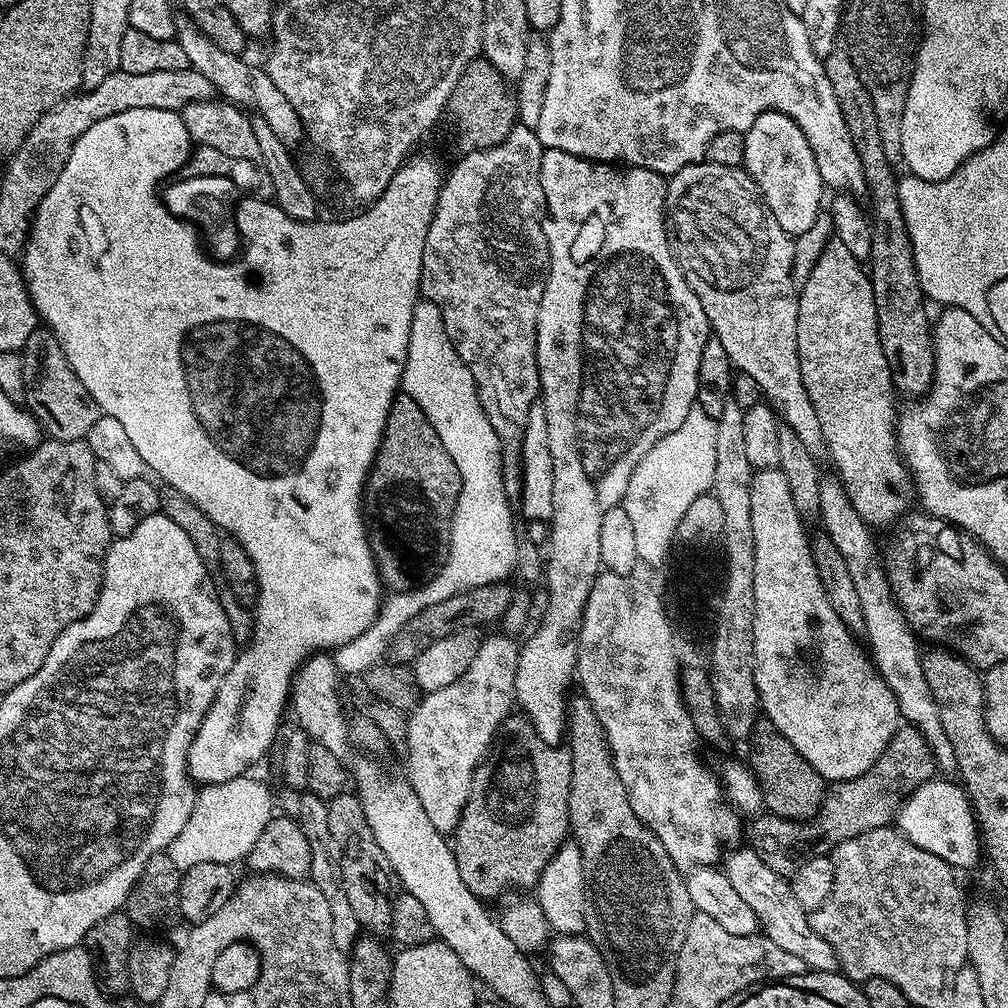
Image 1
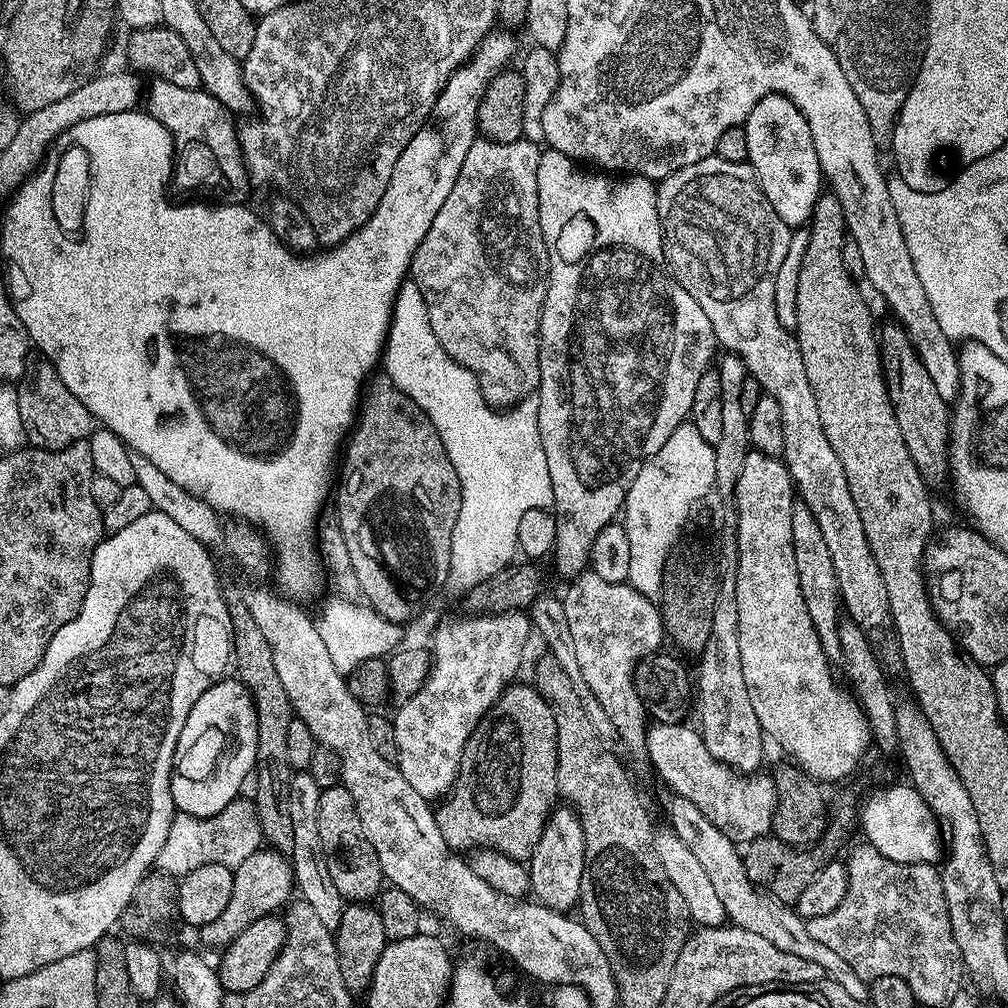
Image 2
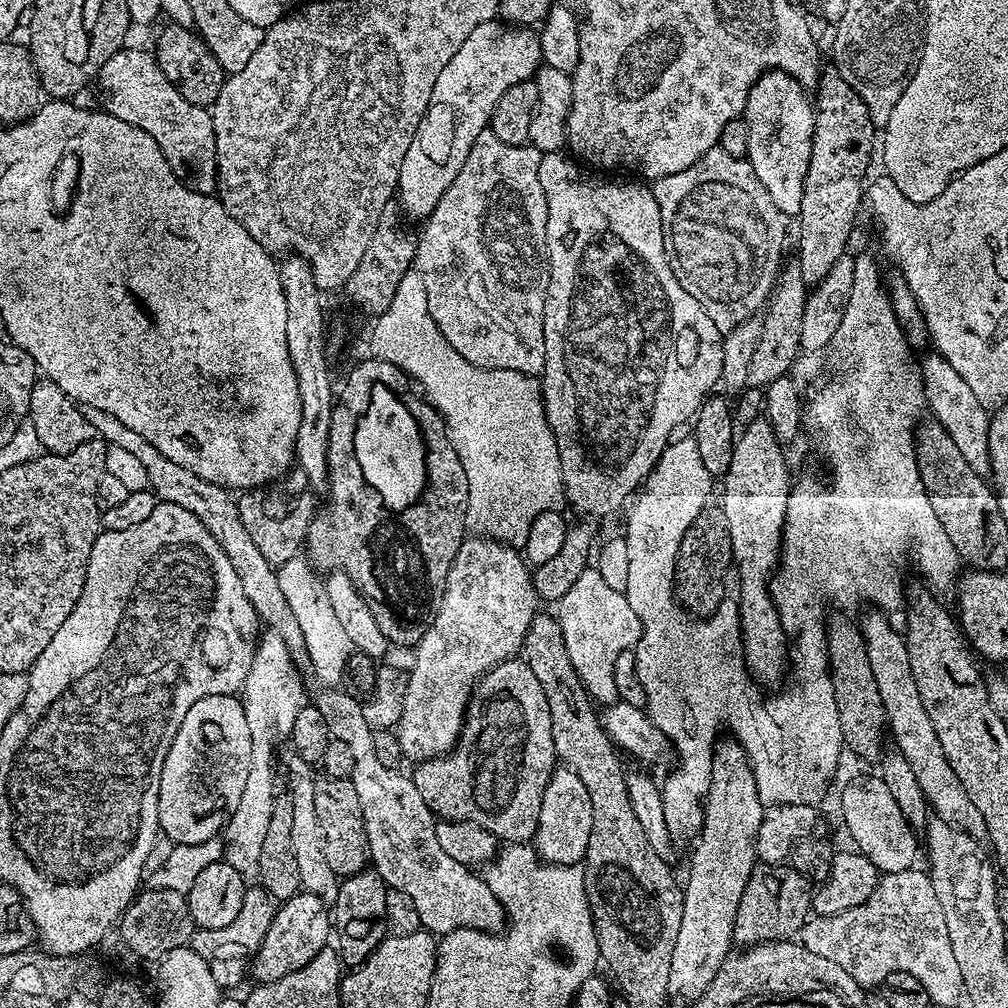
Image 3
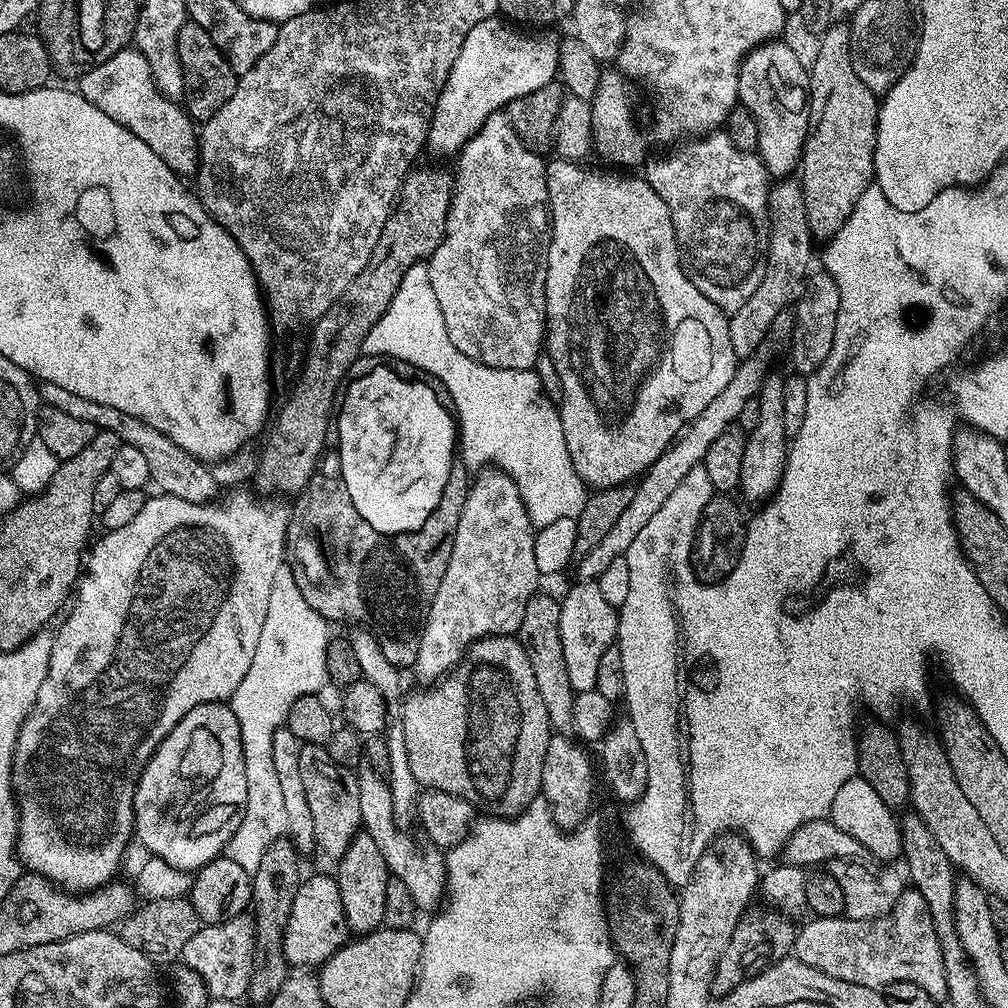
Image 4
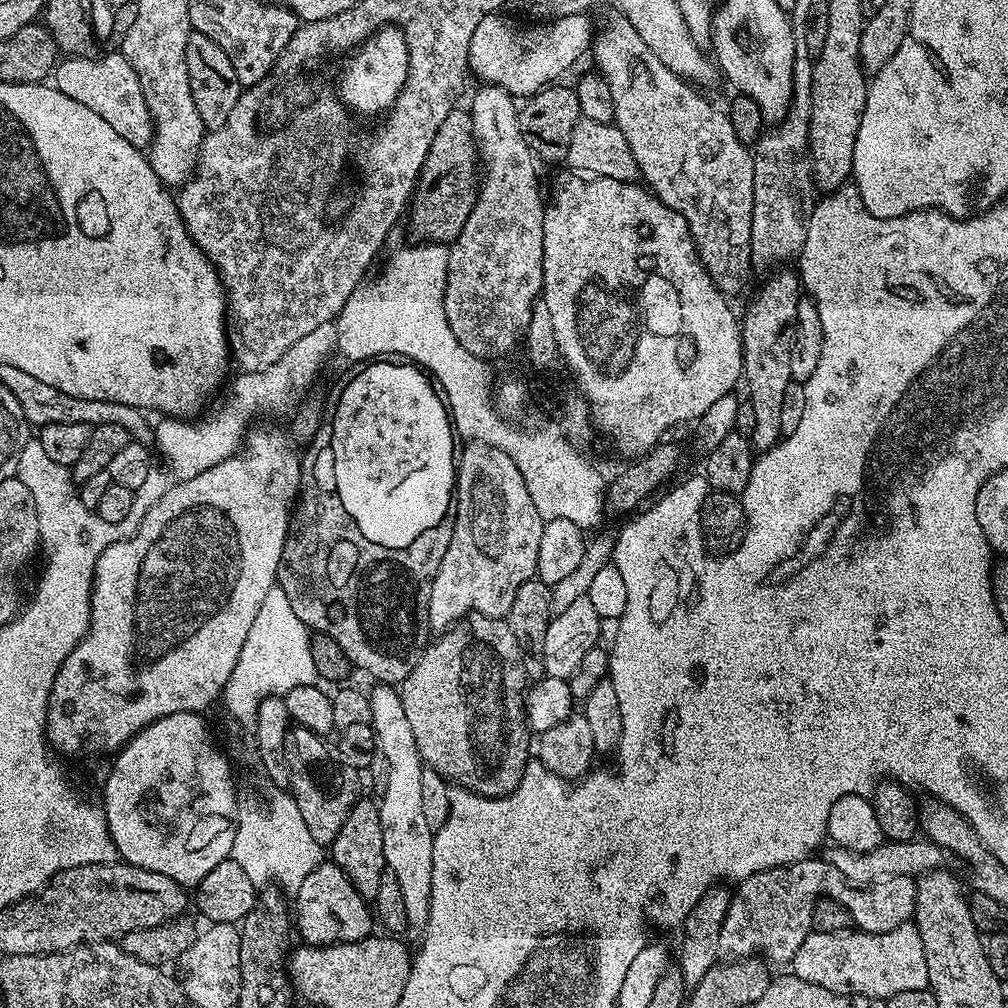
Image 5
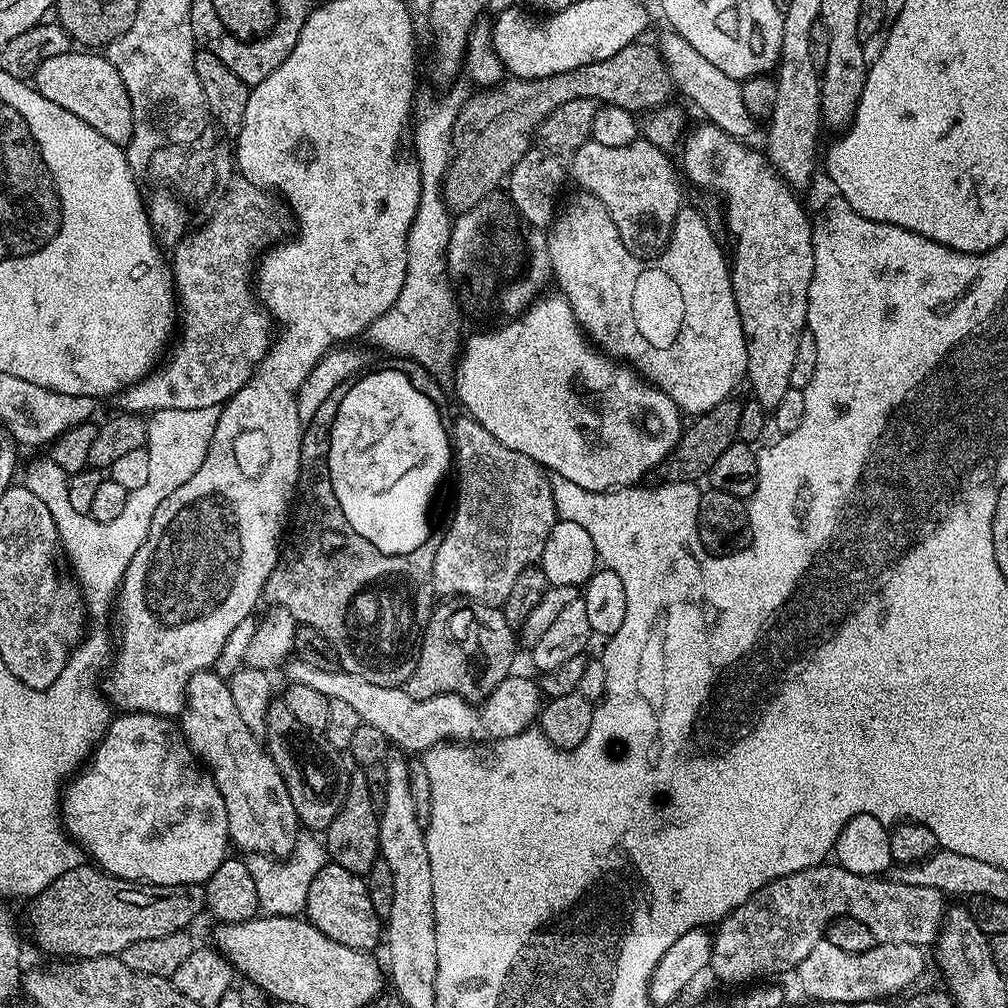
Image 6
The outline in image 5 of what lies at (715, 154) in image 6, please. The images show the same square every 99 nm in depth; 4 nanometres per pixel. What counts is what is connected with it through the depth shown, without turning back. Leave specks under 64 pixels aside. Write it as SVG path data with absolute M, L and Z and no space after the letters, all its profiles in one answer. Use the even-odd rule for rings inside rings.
M780 270L764 284L764 289L752 300L748 313L742 316L742 339L744 341L743 383L748 383L747 399L754 406L753 449L757 453L767 452L782 437L782 398L786 386L794 381L790 374L790 354L796 337L798 306L802 299L802 280L799 275Z

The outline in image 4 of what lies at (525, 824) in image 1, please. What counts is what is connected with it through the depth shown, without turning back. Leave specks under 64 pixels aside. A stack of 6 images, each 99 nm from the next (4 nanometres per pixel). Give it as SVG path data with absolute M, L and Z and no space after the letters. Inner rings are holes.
M515 635L483 636L480 640L475 640L452 671L431 686L424 686L421 692L411 692L403 697L404 709L400 712L398 724L404 729L406 758L410 758L410 774L414 774L421 789L437 788L446 794L454 794L458 798L469 800L481 813L501 818L520 815L527 810L530 802L538 799L542 792L542 762L546 762L546 746L553 738L554 729L551 718L546 714L546 702L542 702L542 694L538 694L538 682L534 682L534 666L530 666L530 658Z

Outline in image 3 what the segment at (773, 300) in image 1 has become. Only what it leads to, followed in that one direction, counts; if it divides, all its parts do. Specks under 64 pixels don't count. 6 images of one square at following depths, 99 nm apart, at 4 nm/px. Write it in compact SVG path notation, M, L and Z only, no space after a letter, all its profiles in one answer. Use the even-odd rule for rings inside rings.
M717 146L694 166L655 181L651 190L662 214L664 248L680 285L708 311L721 333L727 334L736 324L753 319L768 304L776 287L790 224L789 217L774 206L774 198L766 194L766 186L758 180L754 166L746 158L734 158ZM872 610L862 623L866 654L869 655L870 667L874 672L874 681L881 694L885 707L887 731L896 739L895 751L900 752L910 762L910 770L914 770L914 778L918 778L918 786L922 786L922 794L928 799L931 809L939 819L959 828L967 836L983 841L987 837L986 822L982 818L982 810L970 802L962 782L958 782L958 774L950 770L950 762L946 762L946 754L942 751L942 742L938 742L938 734L934 734L934 726L926 715L926 706L922 706L922 698L918 694L918 686L914 683L914 674L910 670L910 654L904 645L904 637L892 629L887 615L880 610Z

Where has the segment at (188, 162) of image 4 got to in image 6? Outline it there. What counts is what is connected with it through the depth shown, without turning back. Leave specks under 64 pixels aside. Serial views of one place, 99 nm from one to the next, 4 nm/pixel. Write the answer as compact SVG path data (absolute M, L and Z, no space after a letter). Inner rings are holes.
M69 50L66 54L58 54L58 58L46 58L42 66L38 66L34 77L34 87L42 94L42 98L50 98L50 102L58 102L62 110L70 110L88 126L94 126L102 138L110 138L110 142L127 146L132 137L132 103L126 94L126 86L122 86L122 78L118 70L108 61L107 55L97 54L92 50Z

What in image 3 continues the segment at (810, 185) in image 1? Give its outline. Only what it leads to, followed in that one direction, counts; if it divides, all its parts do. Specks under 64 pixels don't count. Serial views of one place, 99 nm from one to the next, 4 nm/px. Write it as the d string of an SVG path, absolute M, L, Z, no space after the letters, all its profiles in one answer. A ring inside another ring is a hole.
M768 72L754 82L742 119L750 126L750 150L746 159L750 166L754 166L762 186L766 186L766 194L774 198L774 206L778 206L785 216L795 217L802 206L816 125L816 113L809 93L790 74Z

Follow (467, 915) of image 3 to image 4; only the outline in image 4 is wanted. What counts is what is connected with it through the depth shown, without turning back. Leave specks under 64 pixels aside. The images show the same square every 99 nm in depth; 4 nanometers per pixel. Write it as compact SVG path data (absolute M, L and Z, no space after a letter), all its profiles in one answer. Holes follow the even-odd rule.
M364 766L359 769L358 779L360 781L360 823L363 831L368 832L374 838L378 850L382 850L382 858L386 858L389 873L406 884L417 909L439 909L445 899L448 882L444 865L445 853L436 845L427 842L411 844L400 833L403 831L401 825L396 823L392 791L388 788L387 779L381 773Z

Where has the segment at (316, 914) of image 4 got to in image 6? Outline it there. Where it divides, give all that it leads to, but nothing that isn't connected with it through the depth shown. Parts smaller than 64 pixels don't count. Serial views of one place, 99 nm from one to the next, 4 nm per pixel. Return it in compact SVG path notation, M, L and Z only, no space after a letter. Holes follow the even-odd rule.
M328 862L320 870L309 886L304 906L306 919L326 938L342 942L342 946L357 948L363 952L375 949L375 944L382 940L382 919L375 913L370 902L368 881L363 876L355 876L350 870Z

